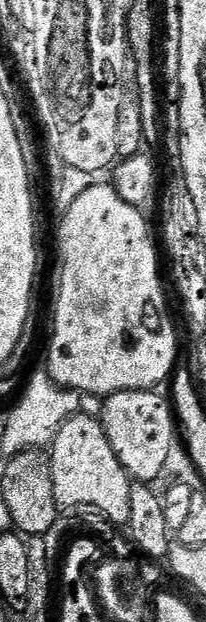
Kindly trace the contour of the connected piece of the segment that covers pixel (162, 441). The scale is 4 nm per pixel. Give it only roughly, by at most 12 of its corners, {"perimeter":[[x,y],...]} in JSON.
{"perimeter":[[157,390],[104,397],[99,419],[134,481],[159,479],[179,444]]}

